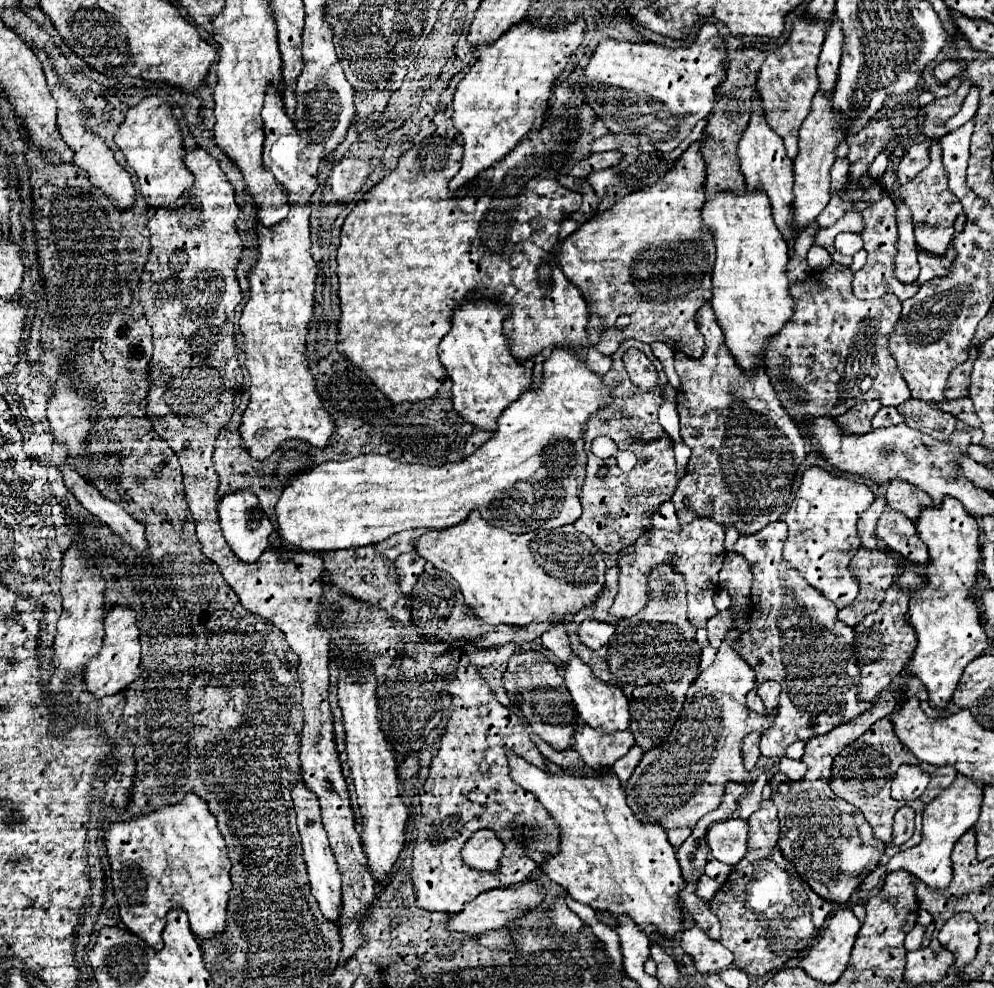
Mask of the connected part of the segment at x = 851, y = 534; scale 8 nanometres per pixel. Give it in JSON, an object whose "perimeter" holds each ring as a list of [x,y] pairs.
{"perimeter":[[[810,467],[804,471],[796,497],[784,515],[788,539],[784,545],[784,561],[790,563],[810,585],[816,585],[838,609],[850,605],[858,595],[858,583],[848,573],[848,563],[860,549],[856,521],[872,505],[874,493],[868,485],[840,479],[838,475]]]}

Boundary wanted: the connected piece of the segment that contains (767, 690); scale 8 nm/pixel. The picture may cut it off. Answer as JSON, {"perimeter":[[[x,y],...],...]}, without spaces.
{"perimeter":[[[762,681],[756,687],[758,697],[764,701],[766,709],[772,711],[778,705],[778,695],[780,695],[780,685],[776,681]]]}

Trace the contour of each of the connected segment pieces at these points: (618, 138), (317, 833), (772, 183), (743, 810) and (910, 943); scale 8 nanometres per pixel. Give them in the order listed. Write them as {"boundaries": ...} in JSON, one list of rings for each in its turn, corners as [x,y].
{"boundaries":[[[[608,133],[608,135],[600,137],[600,139],[594,139],[592,151],[594,153],[600,153],[600,151],[610,151],[610,149],[620,149],[620,145],[624,145],[624,143],[636,145],[638,141],[632,135],[622,135],[622,133],[620,135],[614,135],[614,133]]],[[[298,775],[298,781],[292,785],[292,801],[294,801],[294,809],[298,815],[298,831],[302,837],[302,849],[304,849],[304,861],[308,867],[308,877],[310,877],[310,885],[312,885],[312,895],[316,897],[320,911],[326,915],[326,919],[336,921],[340,915],[340,905],[342,905],[342,893],[340,893],[340,871],[336,867],[334,855],[330,853],[330,845],[328,845],[328,837],[326,831],[322,827],[320,821],[320,805],[318,805],[318,797],[312,793],[312,789],[308,789],[306,781]]],[[[754,89],[752,93],[752,115],[750,123],[742,133],[742,139],[738,143],[738,163],[740,171],[746,177],[748,189],[766,189],[770,193],[772,213],[778,229],[784,233],[786,239],[786,221],[790,221],[790,189],[792,189],[792,161],[786,157],[786,149],[782,145],[782,137],[774,133],[774,129],[766,121],[766,113],[762,107],[762,93]]],[[[761,773],[757,779],[752,783],[750,791],[744,793],[742,799],[740,799],[740,807],[738,807],[738,817],[740,819],[748,819],[758,809],[758,805],[762,801],[762,790],[764,785],[767,784],[768,778],[764,773]]],[[[916,923],[912,927],[912,931],[906,935],[904,945],[906,945],[908,951],[912,951],[912,949],[920,949],[922,947],[922,941],[924,941],[924,927],[920,923]]]]}

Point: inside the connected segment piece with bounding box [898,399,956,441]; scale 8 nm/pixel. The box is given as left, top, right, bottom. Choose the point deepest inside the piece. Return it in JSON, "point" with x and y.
{"point":[919,415]}

